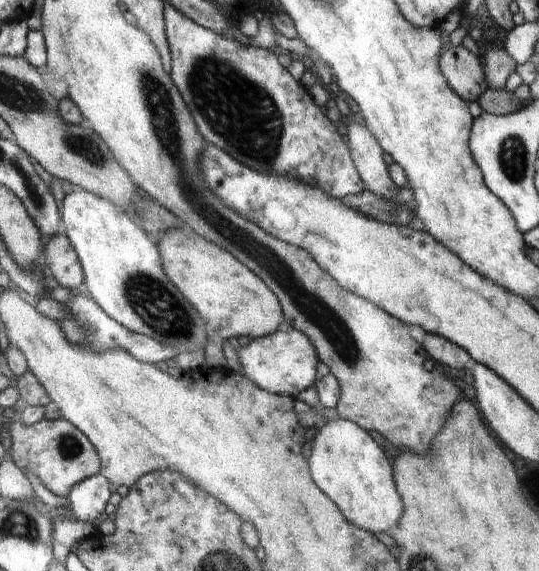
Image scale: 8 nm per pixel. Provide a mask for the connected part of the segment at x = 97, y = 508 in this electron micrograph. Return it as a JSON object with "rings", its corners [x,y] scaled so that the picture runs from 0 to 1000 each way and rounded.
{"rings":[[[191,832],[154,839],[130,858],[124,898],[143,912],[169,916],[191,900],[206,865],[202,844]]]}

